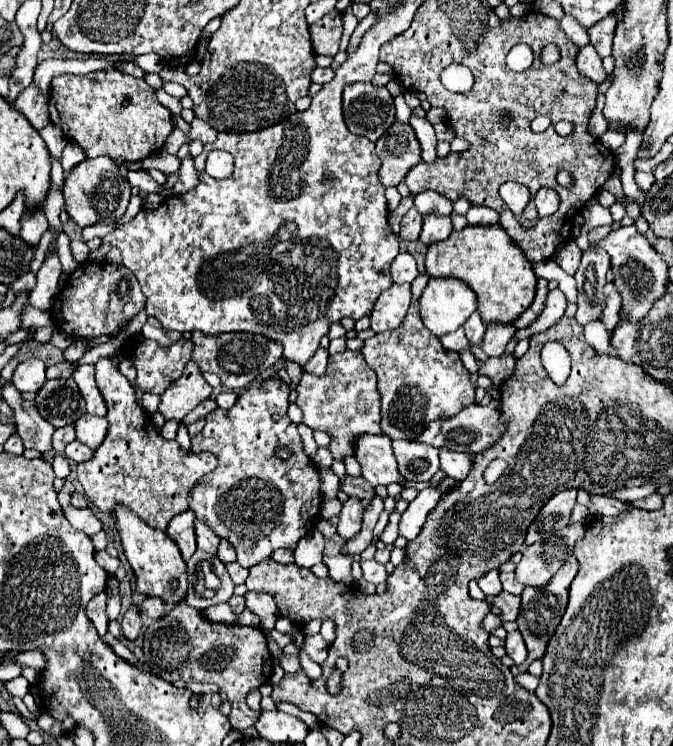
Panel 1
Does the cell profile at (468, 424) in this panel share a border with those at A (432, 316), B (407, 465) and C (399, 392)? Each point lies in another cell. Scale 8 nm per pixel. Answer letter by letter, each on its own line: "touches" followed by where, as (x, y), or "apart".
A: apart
B: touches (427, 444)
C: touches (444, 418)

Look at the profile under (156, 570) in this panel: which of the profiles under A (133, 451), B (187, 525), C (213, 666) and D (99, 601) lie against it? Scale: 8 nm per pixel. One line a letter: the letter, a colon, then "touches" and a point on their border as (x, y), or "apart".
A: touches (138, 517)
B: touches (176, 544)
C: touches (176, 603)
D: apart

